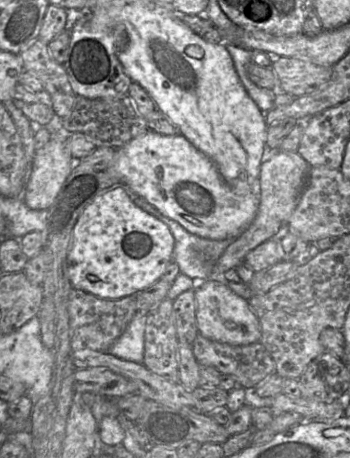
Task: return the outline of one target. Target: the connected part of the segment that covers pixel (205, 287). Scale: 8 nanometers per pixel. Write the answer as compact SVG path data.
M215 279L201 281L195 289L195 313L198 332L205 338L231 345L259 342L259 321L248 300L234 293L227 285Z

